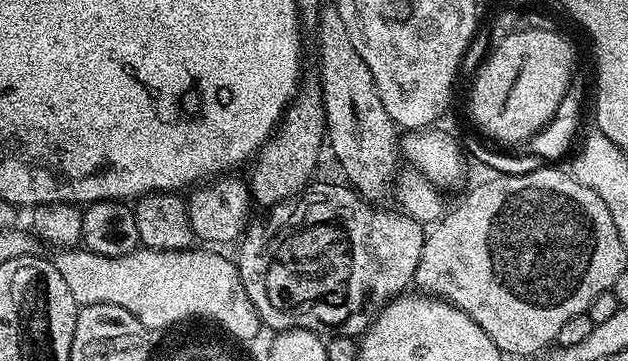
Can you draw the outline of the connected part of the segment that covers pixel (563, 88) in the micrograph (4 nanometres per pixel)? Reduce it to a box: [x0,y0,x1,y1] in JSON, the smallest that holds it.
[470,29,575,145]

